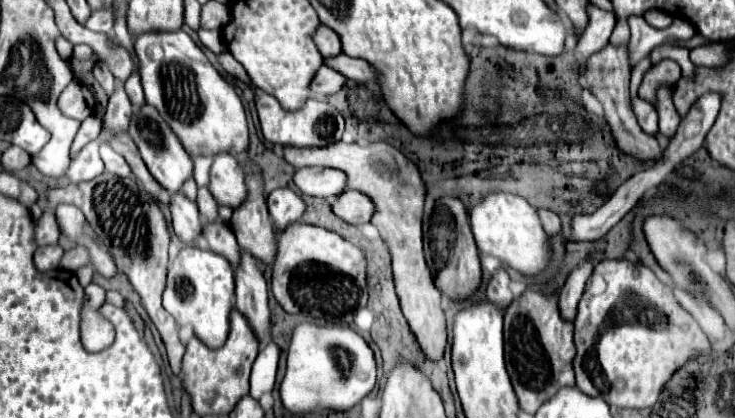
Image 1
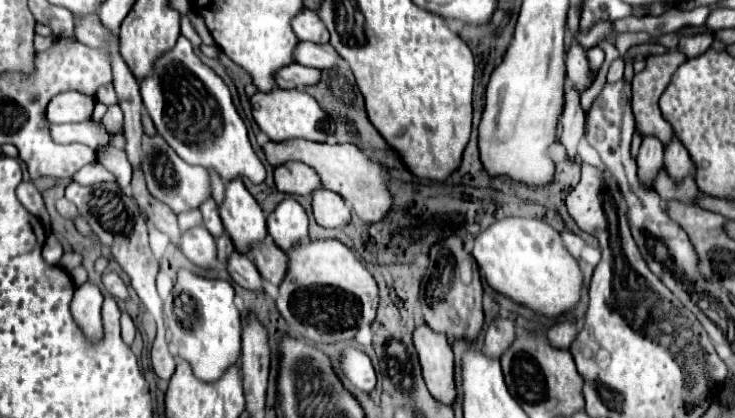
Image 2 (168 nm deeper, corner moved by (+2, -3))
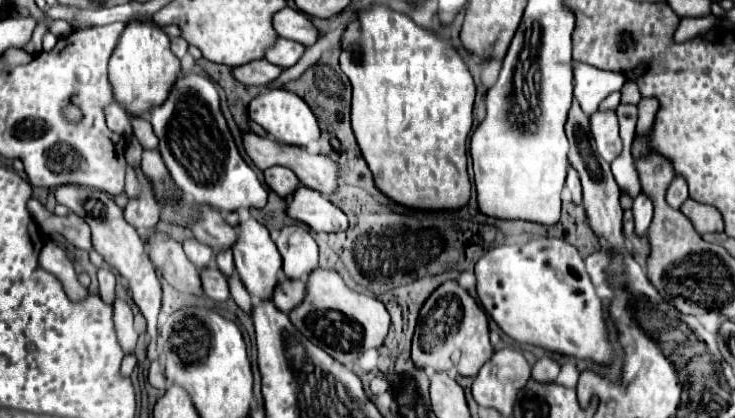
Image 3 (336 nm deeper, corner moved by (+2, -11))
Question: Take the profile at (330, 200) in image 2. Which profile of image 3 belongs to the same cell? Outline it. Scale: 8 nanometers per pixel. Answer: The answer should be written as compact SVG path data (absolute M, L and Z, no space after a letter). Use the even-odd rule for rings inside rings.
M299 186L287 204L291 220L307 224L315 232L339 232L347 228L347 216L317 190Z

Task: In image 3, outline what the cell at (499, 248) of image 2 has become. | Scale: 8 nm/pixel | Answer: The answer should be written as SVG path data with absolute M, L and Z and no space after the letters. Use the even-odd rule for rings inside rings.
M537 238L527 242L503 244L479 258L479 262L475 264L475 276L481 306L511 340L577 360L591 360L601 366L609 366L615 360L613 346L609 344L609 330L603 318L601 298L597 296L595 286L585 270L583 258L573 244L567 244L559 238Z

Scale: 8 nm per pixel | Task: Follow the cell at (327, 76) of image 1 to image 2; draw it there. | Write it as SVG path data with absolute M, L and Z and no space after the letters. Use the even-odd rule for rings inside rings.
M293 64L287 66L283 72L279 72L279 76L275 76L279 88L283 90L305 90L305 86L313 86L321 80L321 70L317 68L307 68L301 64Z

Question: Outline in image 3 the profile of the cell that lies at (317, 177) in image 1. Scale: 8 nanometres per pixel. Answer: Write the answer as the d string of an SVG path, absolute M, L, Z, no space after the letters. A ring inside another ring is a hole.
M271 166L263 172L263 176L267 186L273 192L277 192L281 198L289 198L291 192L295 192L295 188L299 186L297 176L289 168L283 168L283 166Z

